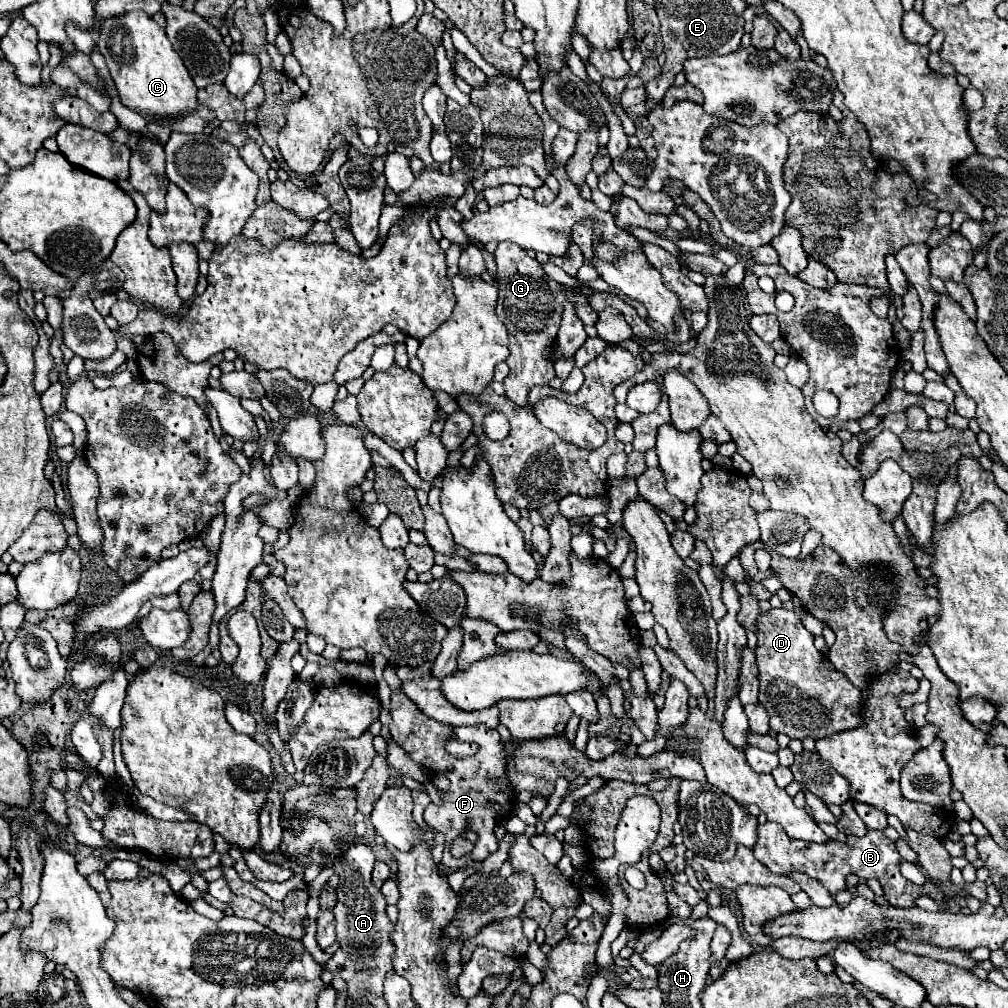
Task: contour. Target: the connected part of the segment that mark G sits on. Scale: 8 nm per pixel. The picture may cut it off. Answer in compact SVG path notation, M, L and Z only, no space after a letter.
M503 241L495 249L497 261L497 287L499 287L499 301L497 301L497 317L507 325L509 331L509 375L503 381L505 397L511 399L515 405L527 405L529 389L535 385L547 385L553 377L553 365L543 355L555 343L563 301L567 293L561 291L561 285L551 281L537 259L531 259L517 243Z

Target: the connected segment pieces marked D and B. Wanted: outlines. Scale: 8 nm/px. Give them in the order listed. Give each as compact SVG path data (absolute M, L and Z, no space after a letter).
M771 609L761 613L757 621L757 667L759 667L759 703L767 709L771 719L771 729L777 733L785 733L791 739L823 739L833 733L841 733L847 729L857 729L865 723L863 719L863 693L847 681L837 669L833 669L831 661L813 647L813 635L803 627L801 619L793 611Z
M765 823L765 825L759 825L759 839L753 853L771 873L777 873L777 875L787 875L791 871L807 873L809 877L821 881L829 893L843 891L847 887L845 877L853 873L863 881L877 879L885 891L885 899L895 907L913 907L913 901L921 895L929 895L935 901L943 899L943 893L933 883L925 883L923 887L919 887L901 875L899 871L901 855L897 853L895 843L889 841L881 831L867 831L865 837L849 837L847 843L829 841L825 845L815 845L815 843L787 837L781 825Z

